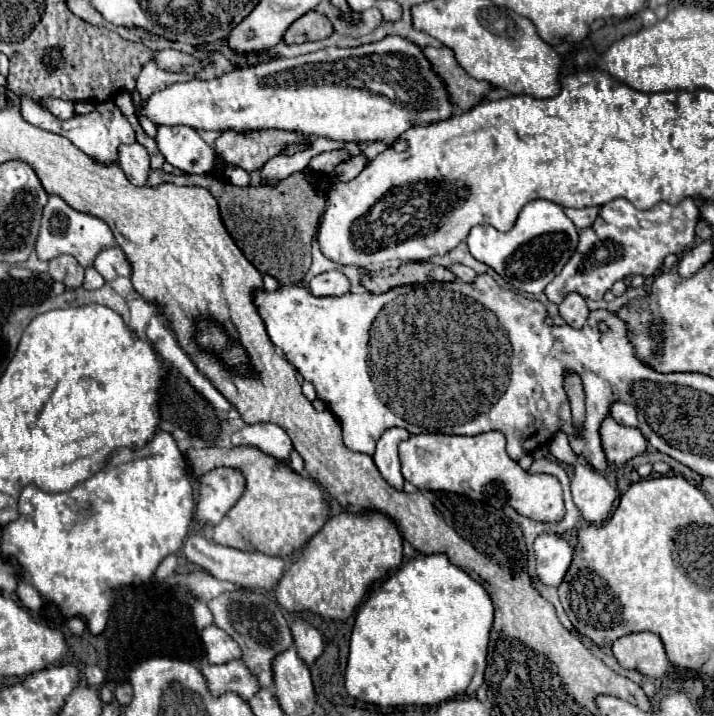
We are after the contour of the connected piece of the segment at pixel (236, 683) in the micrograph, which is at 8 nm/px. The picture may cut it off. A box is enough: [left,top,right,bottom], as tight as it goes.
[202,660,260,700]

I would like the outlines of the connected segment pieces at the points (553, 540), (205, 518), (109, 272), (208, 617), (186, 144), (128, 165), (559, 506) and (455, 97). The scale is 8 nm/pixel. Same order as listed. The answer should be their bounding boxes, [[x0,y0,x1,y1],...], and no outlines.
[[534,534,574,586],[196,468,244,524],[94,248,132,280],[192,600,212,630],[154,126,216,174],[118,144,150,186],[400,430,566,522],[424,46,490,112]]

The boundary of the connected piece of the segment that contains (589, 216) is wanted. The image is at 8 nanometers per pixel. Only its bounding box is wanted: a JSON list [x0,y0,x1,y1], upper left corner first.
[564,206,600,228]

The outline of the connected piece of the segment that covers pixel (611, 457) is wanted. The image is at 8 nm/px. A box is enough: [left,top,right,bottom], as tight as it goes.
[600,416,646,464]

